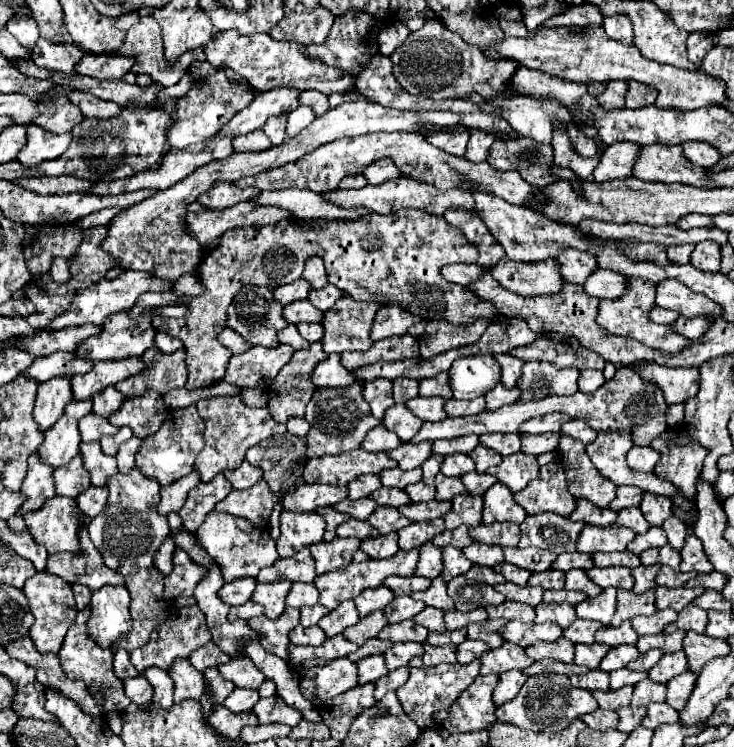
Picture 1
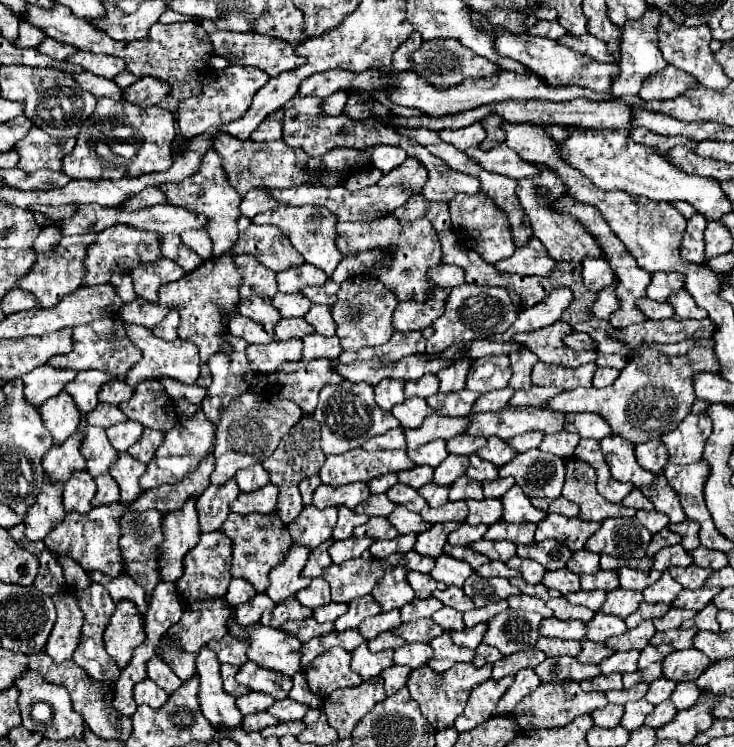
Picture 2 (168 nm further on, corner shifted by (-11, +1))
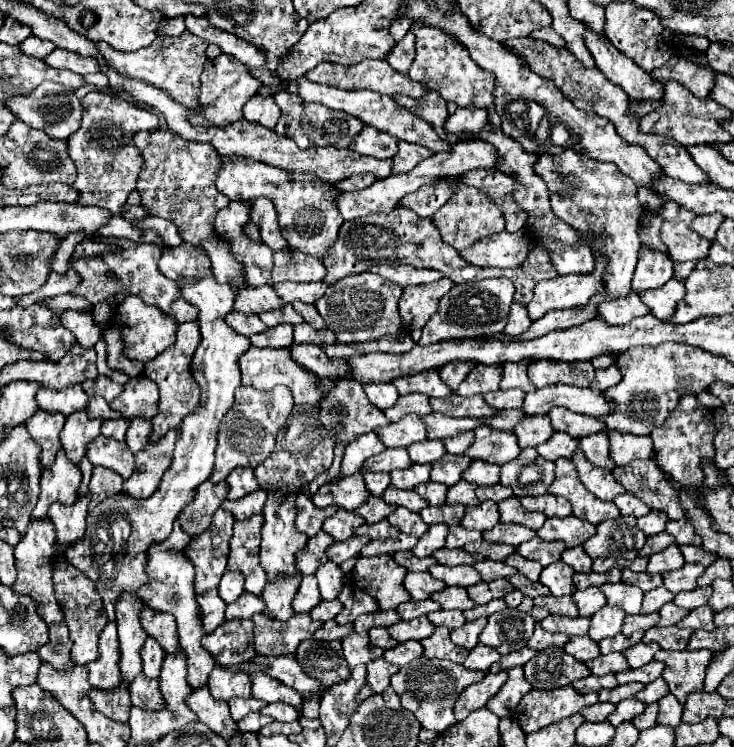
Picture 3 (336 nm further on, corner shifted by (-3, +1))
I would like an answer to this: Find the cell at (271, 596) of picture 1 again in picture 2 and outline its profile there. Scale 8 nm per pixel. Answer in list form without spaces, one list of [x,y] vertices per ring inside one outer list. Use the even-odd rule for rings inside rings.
[[[292,546],[284,562],[270,570],[270,586],[266,588],[266,594],[272,598],[274,604],[286,602],[290,596],[294,596],[298,590],[310,584],[308,578],[300,576],[300,570],[304,568],[308,554],[310,550],[306,550],[304,546]]]

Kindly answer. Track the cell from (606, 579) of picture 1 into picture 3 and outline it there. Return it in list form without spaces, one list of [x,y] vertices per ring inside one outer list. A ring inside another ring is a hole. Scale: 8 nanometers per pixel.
[[[626,568],[624,574],[622,574],[622,582],[634,584],[634,586],[638,586],[640,590],[648,592],[648,590],[654,590],[654,588],[662,586],[662,576],[660,576],[660,574],[650,576],[648,572],[640,572],[640,574],[636,574],[636,572],[632,572],[632,570]]]

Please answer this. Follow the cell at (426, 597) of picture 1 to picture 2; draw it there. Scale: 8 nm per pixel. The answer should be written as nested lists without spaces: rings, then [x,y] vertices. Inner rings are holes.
[[[448,586],[446,590],[442,592],[436,592],[434,594],[436,600],[440,600],[444,606],[450,606],[450,608],[456,608],[458,612],[468,612],[474,608],[472,600],[462,592],[462,588],[458,586]]]

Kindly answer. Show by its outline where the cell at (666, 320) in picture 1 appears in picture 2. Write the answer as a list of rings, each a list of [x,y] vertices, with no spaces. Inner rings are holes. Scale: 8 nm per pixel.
[[[640,298],[636,304],[638,304],[638,308],[640,308],[650,320],[666,320],[666,318],[672,318],[672,316],[674,316],[672,306],[668,306],[666,302],[654,302],[654,300],[650,300],[650,298]]]

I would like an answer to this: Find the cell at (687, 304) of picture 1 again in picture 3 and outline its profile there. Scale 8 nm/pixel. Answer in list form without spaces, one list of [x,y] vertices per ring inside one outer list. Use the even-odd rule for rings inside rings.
[[[640,246],[640,262],[636,264],[634,278],[632,278],[632,290],[642,292],[650,288],[658,288],[666,284],[674,276],[672,272],[672,260],[666,254],[660,254],[660,250],[648,250],[648,246]]]

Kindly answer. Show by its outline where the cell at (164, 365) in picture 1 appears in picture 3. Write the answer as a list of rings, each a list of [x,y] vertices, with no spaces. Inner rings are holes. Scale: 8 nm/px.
[[[128,296],[124,300],[124,304],[118,306],[118,312],[114,316],[114,324],[120,328],[124,342],[126,342],[126,356],[130,360],[140,360],[140,362],[150,362],[154,360],[162,350],[166,350],[168,346],[172,346],[176,342],[176,318],[172,318],[172,314],[164,314],[160,308],[156,306],[148,306],[144,304],[140,298],[136,296]]]

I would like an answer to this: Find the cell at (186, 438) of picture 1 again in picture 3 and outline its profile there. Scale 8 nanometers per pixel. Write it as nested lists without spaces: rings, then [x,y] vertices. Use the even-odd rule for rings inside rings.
[[[170,430],[158,444],[150,444],[134,456],[134,474],[128,480],[124,480],[122,494],[128,494],[132,498],[148,498],[150,494],[154,494],[164,472],[172,462],[176,438],[176,430]]]

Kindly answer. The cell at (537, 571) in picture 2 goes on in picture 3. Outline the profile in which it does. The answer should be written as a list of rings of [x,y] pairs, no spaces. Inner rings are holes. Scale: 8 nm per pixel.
[[[512,554],[508,560],[506,560],[510,566],[514,566],[520,574],[524,574],[528,580],[532,580],[532,582],[536,582],[538,580],[538,576],[540,576],[540,572],[542,572],[542,566],[538,564],[538,562],[534,562],[534,560],[528,560],[528,558],[524,558],[524,556],[520,556],[520,554]]]

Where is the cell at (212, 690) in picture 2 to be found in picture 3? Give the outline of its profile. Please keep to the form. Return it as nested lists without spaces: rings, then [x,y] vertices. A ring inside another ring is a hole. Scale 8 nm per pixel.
[[[176,520],[172,534],[164,542],[154,544],[148,550],[146,572],[150,576],[150,584],[140,588],[138,594],[142,602],[146,602],[148,606],[154,606],[156,610],[162,610],[162,612],[170,612],[176,618],[178,640],[180,640],[180,646],[184,646],[184,652],[188,656],[188,682],[192,688],[198,688],[208,682],[208,674],[216,664],[214,664],[214,658],[200,644],[200,638],[204,636],[204,628],[200,626],[200,606],[196,606],[196,592],[192,590],[192,582],[194,582],[192,562],[188,562],[184,554],[188,542],[190,542],[190,536],[180,528]]]

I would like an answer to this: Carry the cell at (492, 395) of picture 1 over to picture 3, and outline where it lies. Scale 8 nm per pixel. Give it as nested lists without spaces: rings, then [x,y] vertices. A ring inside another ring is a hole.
[[[546,386],[540,390],[534,390],[526,394],[522,410],[526,414],[546,414],[548,410],[562,406],[574,412],[600,416],[600,414],[612,414],[612,406],[608,406],[608,400],[602,392],[592,388],[576,388],[576,386]]]

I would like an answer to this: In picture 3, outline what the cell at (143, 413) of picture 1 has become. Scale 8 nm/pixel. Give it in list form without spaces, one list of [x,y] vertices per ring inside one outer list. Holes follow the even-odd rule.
[[[146,376],[134,378],[124,386],[124,392],[112,400],[110,406],[120,410],[128,420],[136,416],[152,420],[158,412],[158,386]]]

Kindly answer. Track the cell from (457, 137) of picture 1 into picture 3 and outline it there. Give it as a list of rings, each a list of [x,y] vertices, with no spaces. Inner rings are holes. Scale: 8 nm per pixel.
[[[458,108],[454,114],[450,114],[446,122],[446,130],[452,134],[472,134],[476,136],[482,126],[488,122],[488,112],[478,108]]]

